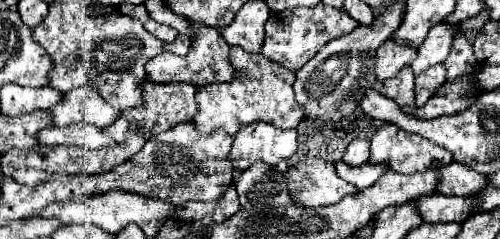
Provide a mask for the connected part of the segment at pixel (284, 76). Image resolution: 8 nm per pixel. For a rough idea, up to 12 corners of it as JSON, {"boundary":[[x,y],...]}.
{"boundary":[[232,47],[232,83],[198,91],[202,133],[296,129],[294,71]]}

